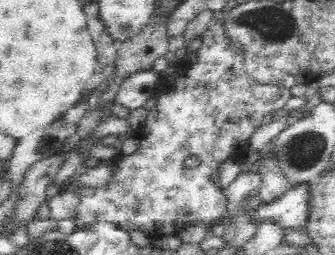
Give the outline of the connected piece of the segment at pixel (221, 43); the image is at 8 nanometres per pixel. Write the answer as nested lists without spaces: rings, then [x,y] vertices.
[[[222,18],[215,20],[214,23],[210,23],[200,34],[200,39],[202,39],[202,45],[200,45],[200,49],[197,50],[196,63],[194,63],[192,67],[189,66],[188,69],[184,69],[184,73],[175,81],[175,85],[170,91],[166,91],[166,93],[162,93],[157,97],[156,106],[148,112],[146,122],[143,124],[144,131],[142,131],[142,138],[140,138],[138,148],[135,152],[127,156],[120,155],[117,158],[115,164],[112,166],[112,174],[114,174],[114,177],[110,179],[110,183],[108,183],[106,187],[100,187],[98,189],[92,187],[78,187],[76,189],[76,192],[80,194],[80,207],[78,207],[76,216],[73,218],[76,229],[83,228],[85,225],[90,225],[91,223],[104,221],[115,223],[126,231],[144,231],[151,237],[156,237],[164,236],[168,232],[173,233],[180,229],[186,229],[187,227],[196,225],[196,223],[201,223],[203,227],[211,227],[211,224],[214,223],[216,219],[220,219],[220,217],[226,213],[227,201],[224,197],[223,190],[218,184],[210,180],[210,176],[216,173],[218,167],[224,165],[228,159],[236,158],[239,162],[244,162],[251,158],[249,149],[250,137],[252,137],[254,131],[260,127],[260,123],[262,123],[264,117],[274,115],[279,109],[284,107],[286,101],[292,97],[292,93],[290,93],[290,89],[258,84],[251,77],[248,77],[244,65],[244,46],[240,44],[239,41],[228,36],[227,25],[224,24]]]

